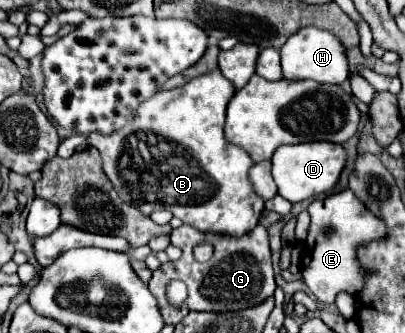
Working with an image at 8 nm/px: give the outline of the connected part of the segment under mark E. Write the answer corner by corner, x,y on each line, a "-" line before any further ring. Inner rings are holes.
350,189
328,195
324,199
316,199
310,203
308,213
312,217
310,233
306,239
306,249
302,253
300,273
306,287
314,293
314,297
324,305
334,305
336,295
340,291
348,291
350,295
358,295
364,283
364,269
358,265
356,249
360,243
370,243
374,239
382,239
386,235
384,223
372,215
-
324,229
330,229
326,235

